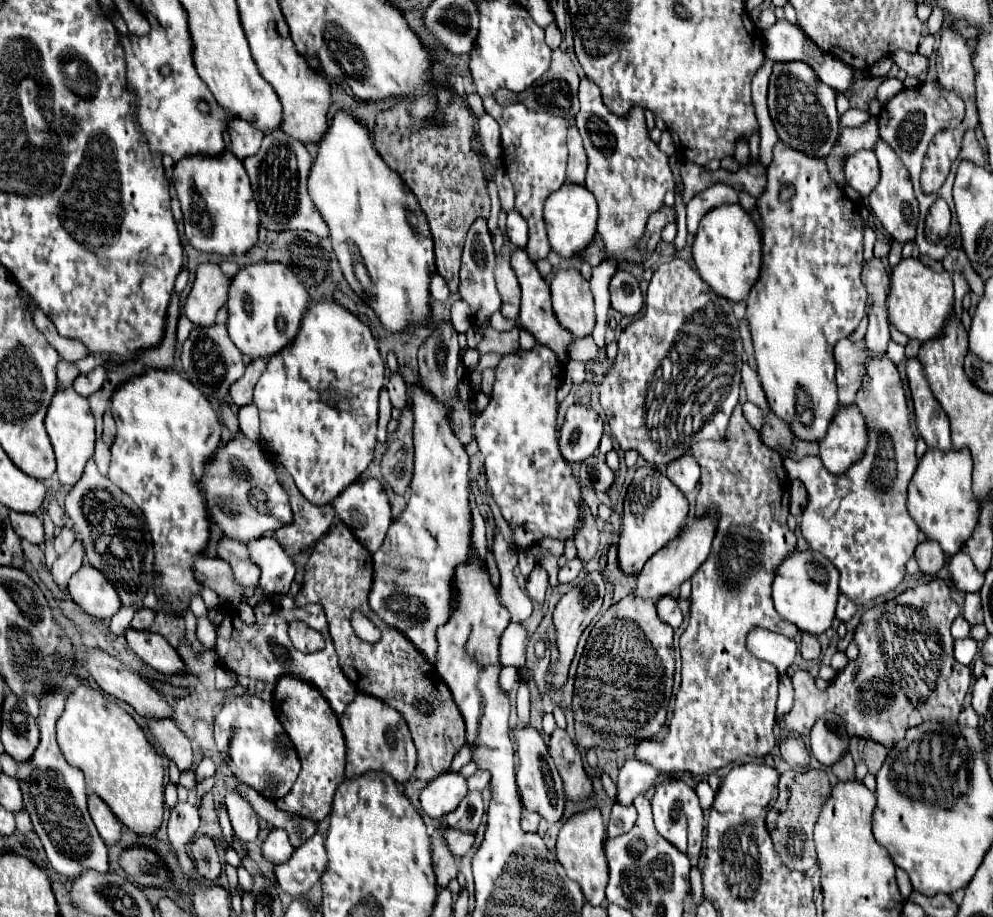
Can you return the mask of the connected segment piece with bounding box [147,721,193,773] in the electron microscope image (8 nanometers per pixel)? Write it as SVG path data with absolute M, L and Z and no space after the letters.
M147 721L151 735L159 741L163 753L177 765L179 773L185 773L193 765L193 751L191 751L191 741L183 735L183 731L177 729L173 721Z

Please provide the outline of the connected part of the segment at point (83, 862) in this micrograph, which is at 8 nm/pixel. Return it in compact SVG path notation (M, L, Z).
M55 691L51 695L43 695L39 699L41 705L41 717L37 721L41 731L41 743L35 751L35 759L31 763L19 763L19 775L21 775L21 791L25 799L25 809L31 815L35 833L39 835L43 849L47 853L49 865L67 877L69 881L77 879L85 871L93 869L97 873L109 871L109 855L107 845L99 837L89 811L87 811L87 787L83 773L75 767L71 767L57 745L55 739L55 723L63 713L65 707L65 695L63 691Z

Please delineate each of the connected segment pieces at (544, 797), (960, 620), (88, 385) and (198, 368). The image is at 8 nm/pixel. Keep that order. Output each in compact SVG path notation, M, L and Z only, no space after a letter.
M531 725L527 727L517 726L515 737L517 755L519 755L517 787L519 787L521 803L527 811L537 811L545 821L557 823L563 817L565 795L563 795L563 783L559 779L559 773L555 771L555 763L547 751L547 745L543 743L543 737Z
M959 615L955 621L953 621L953 627L951 627L951 635L955 637L955 639L961 639L961 637L969 637L969 623L965 621L965 617L963 615Z
M101 365L101 367L97 367L93 373L89 373L89 377L87 377L87 375L79 375L77 381L73 383L73 389L75 389L79 395L93 395L93 393L97 393L97 391L103 387L105 379L107 379L107 371L105 371L105 367Z
M227 325L213 327L195 327L189 339L183 343L181 361L187 379L209 399L223 401L229 395L229 387L243 375L245 363L241 351L231 343L227 335Z

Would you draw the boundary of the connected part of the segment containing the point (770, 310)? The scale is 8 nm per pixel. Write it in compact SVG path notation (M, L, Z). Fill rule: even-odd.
M779 143L777 151L775 151L773 163L767 169L767 189L757 199L757 211L761 215L761 219L763 219L763 273L761 273L761 279L757 281L757 285L751 289L751 293L747 297L747 321L749 321L749 329L751 329L751 337L753 337L757 373L759 373L759 379L761 379L761 385L763 385L763 391L767 395L771 411L791 427L791 431L793 431L793 435L797 439L821 441L823 435L827 433L827 427L829 427L833 415L837 413L837 407L839 407L839 403L837 403L837 385L835 385L833 347L835 347L835 343L839 339L849 337L857 329L859 321L865 315L867 289L865 289L865 285L861 281L861 269L863 269L863 223L861 223L857 205L849 197L845 197L843 189L829 177L827 165L825 165L823 159L807 159L807 155L799 155L799 151L791 151L783 143ZM785 185L795 187L795 195L789 201L781 201L779 199L779 191Z

